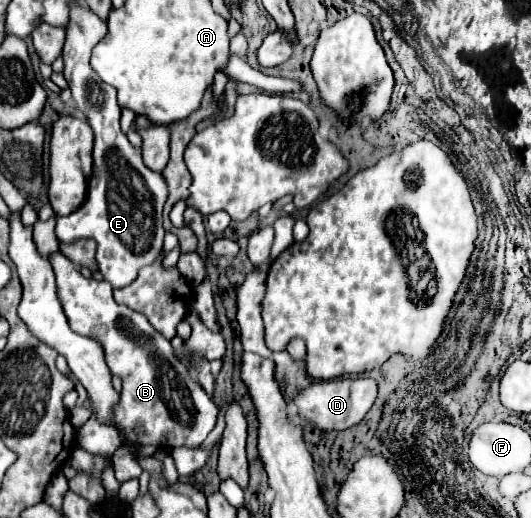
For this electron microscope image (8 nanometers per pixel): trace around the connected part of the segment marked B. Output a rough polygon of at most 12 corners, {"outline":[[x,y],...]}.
{"outline":[[51,255],[73,331],[123,391],[121,437],[199,447],[217,405],[155,327]]}

